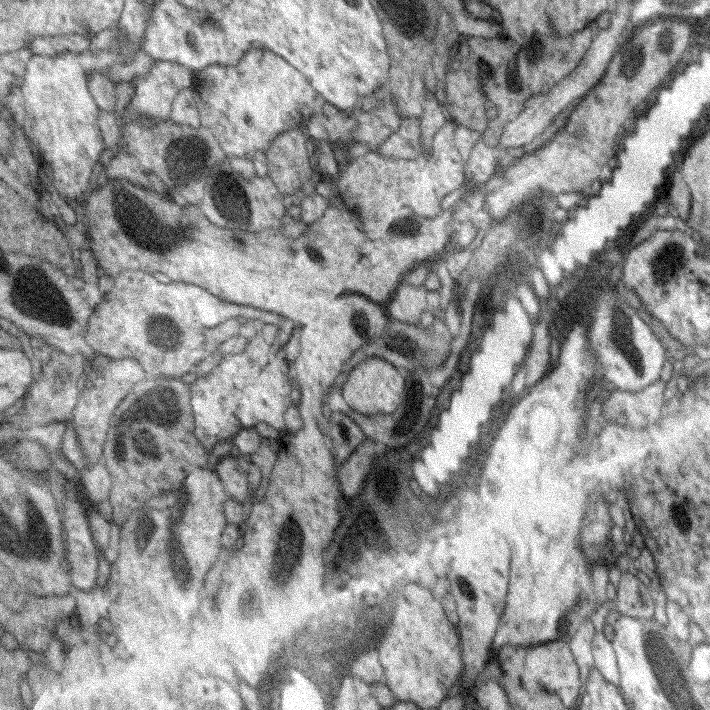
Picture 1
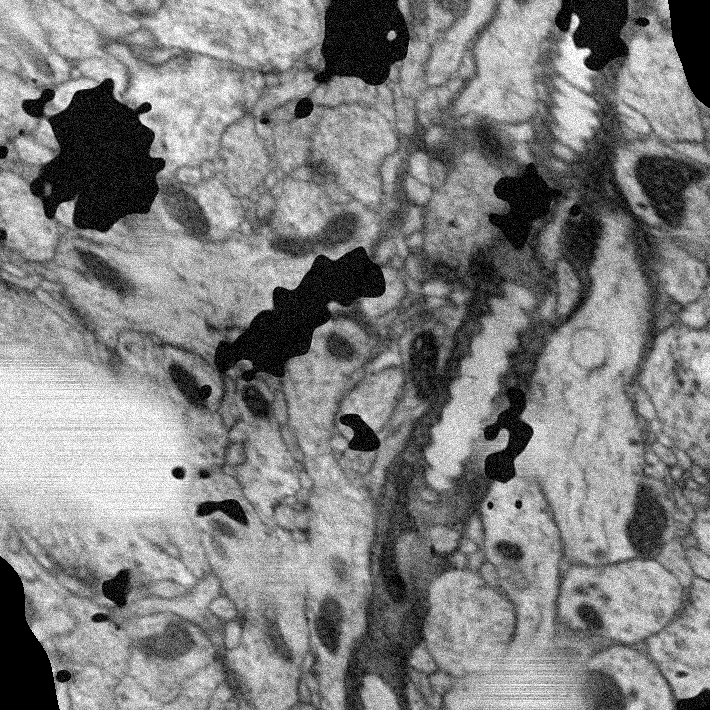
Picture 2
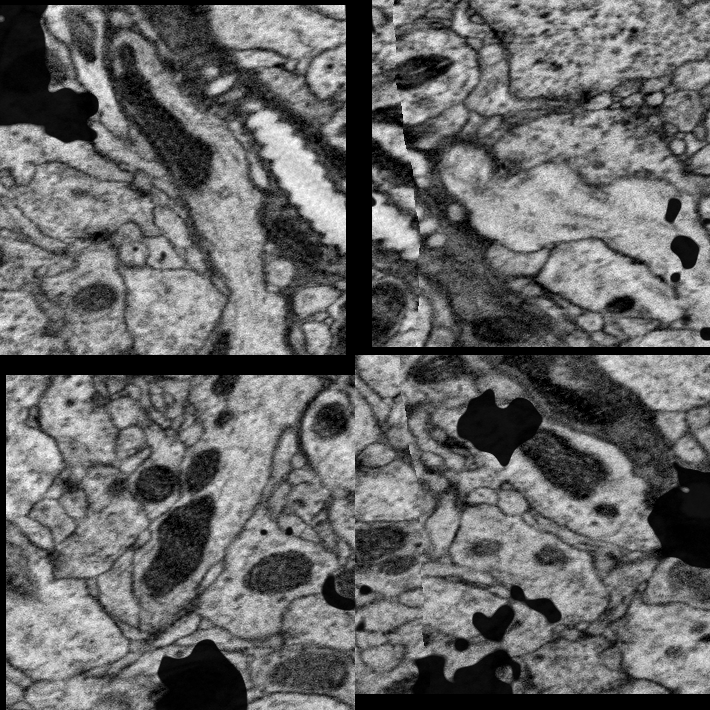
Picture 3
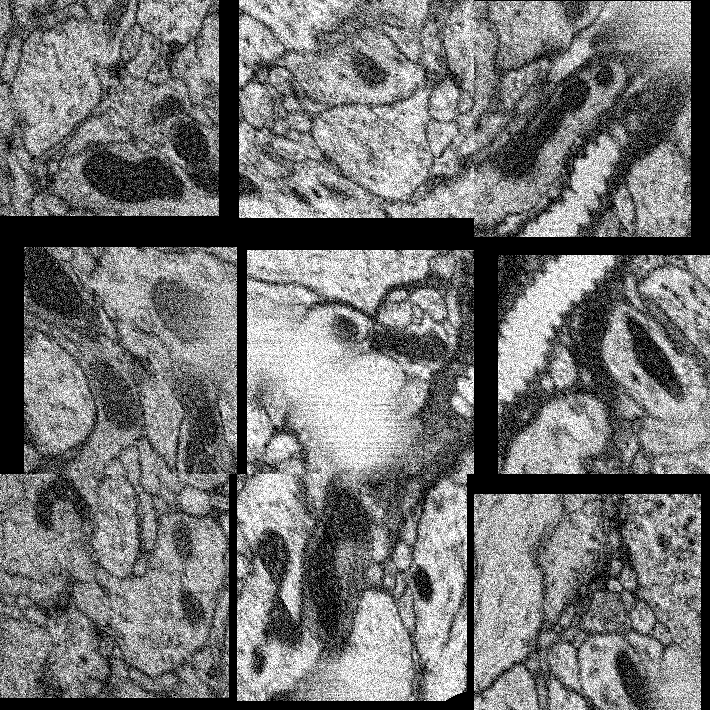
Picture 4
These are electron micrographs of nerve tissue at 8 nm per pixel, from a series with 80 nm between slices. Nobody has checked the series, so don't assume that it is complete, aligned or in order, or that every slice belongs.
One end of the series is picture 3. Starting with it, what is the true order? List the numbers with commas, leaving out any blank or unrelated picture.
3, 4, 1, 2

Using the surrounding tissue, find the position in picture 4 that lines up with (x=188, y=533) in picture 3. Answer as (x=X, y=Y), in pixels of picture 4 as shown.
(x=147, y=183)

